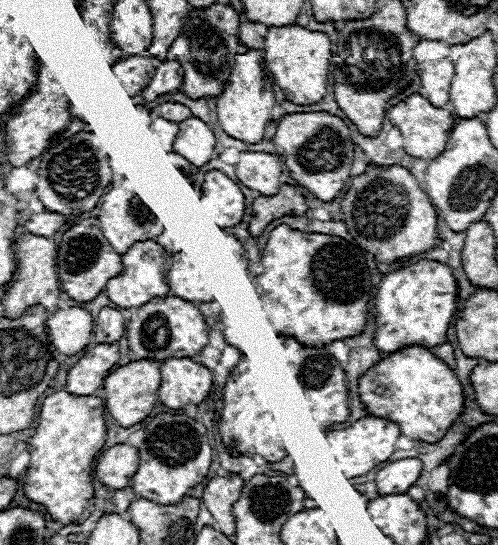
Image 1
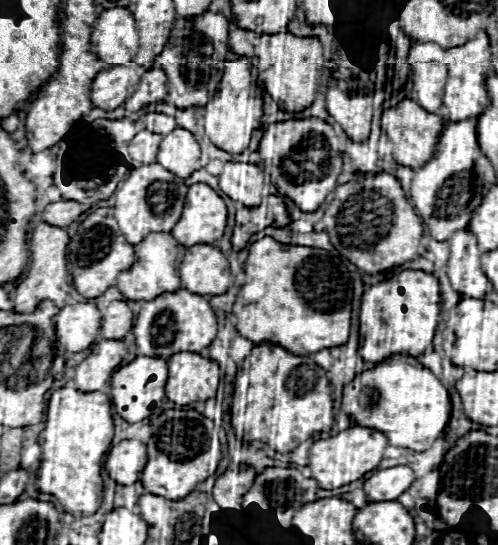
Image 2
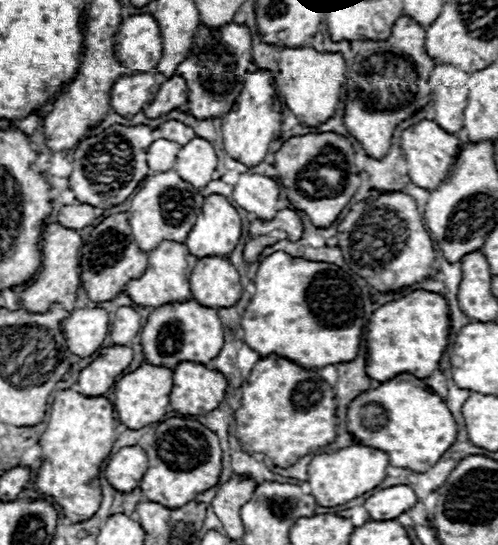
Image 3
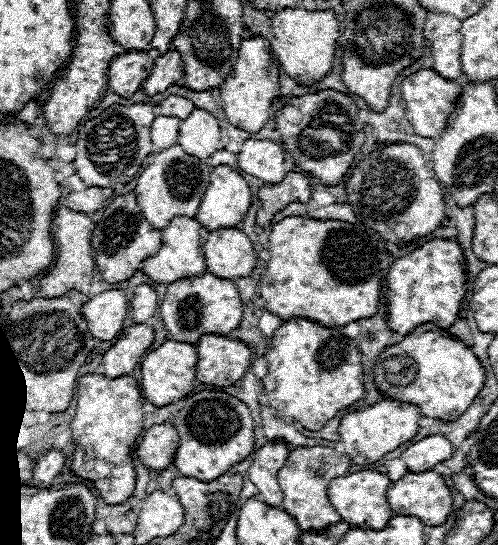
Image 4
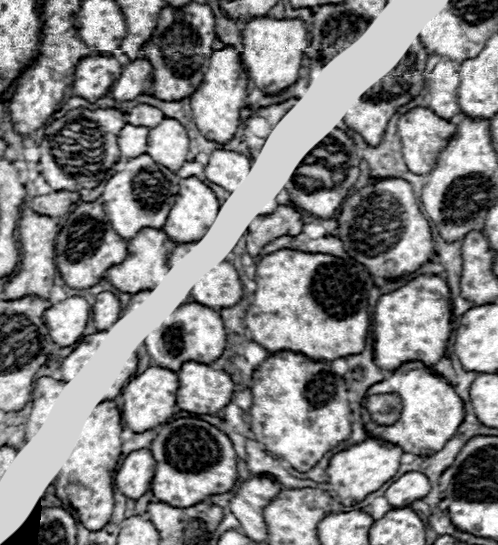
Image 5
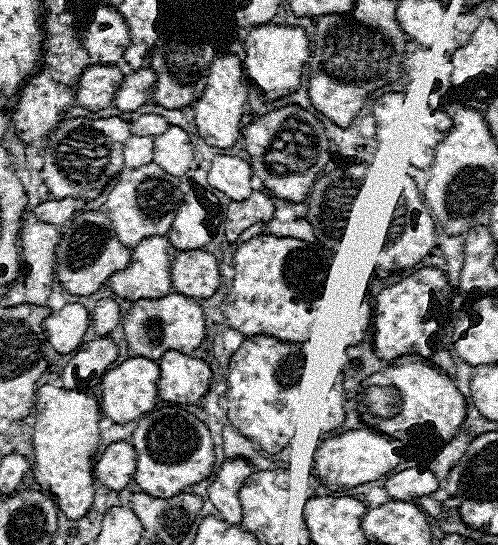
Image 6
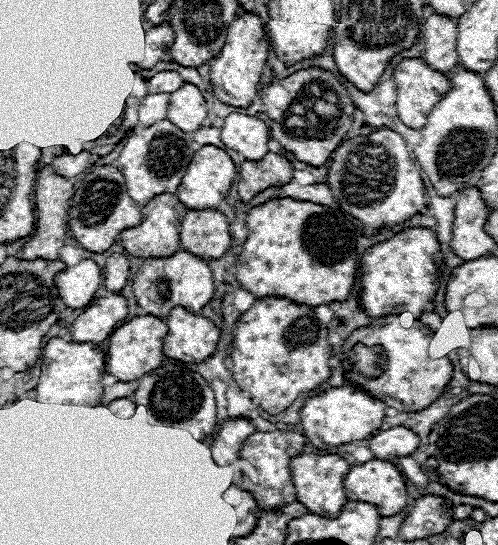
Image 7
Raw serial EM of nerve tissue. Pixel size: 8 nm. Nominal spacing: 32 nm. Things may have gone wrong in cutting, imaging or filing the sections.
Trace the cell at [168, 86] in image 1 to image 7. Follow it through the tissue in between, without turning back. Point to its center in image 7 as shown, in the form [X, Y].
[155, 43]

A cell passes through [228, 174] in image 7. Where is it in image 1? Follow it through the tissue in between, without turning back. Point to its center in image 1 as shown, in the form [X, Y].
[222, 206]

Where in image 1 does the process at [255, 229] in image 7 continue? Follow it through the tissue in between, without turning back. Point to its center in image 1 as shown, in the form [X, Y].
[318, 286]

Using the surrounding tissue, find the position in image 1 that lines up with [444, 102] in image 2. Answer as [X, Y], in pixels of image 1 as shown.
[452, 97]

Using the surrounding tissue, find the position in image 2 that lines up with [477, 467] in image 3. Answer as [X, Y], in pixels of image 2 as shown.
[476, 442]

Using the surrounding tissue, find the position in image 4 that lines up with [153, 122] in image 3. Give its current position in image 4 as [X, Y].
[152, 98]

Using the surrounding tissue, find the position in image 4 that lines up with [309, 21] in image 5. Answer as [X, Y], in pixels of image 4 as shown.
[341, 11]

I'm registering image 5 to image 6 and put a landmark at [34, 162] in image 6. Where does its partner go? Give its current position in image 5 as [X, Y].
[31, 153]

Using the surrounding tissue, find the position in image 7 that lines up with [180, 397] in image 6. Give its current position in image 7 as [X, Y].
[186, 355]

